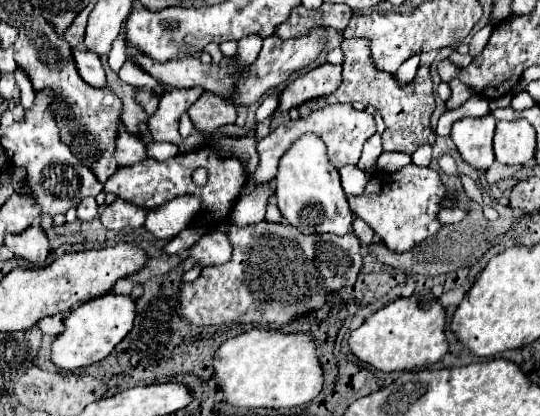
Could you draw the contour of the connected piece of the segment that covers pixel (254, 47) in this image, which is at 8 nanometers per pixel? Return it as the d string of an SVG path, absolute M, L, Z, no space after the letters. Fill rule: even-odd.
M242 37L242 41L238 41L238 53L236 53L238 61L234 65L230 65L230 71L242 69L242 67L254 63L260 53L260 47L262 47L262 37Z

